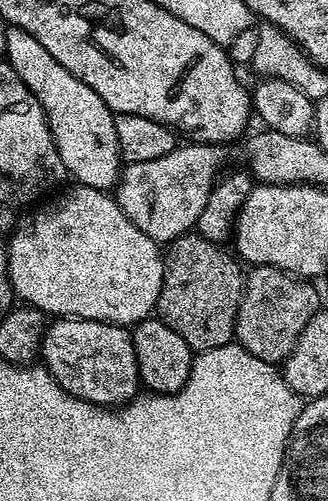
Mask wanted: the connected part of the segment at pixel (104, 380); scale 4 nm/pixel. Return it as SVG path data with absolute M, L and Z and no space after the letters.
M55 320L43 331L41 362L69 393L81 400L96 404L126 404L141 390L137 352L131 347L131 330L117 328L111 322L88 322L86 320Z

